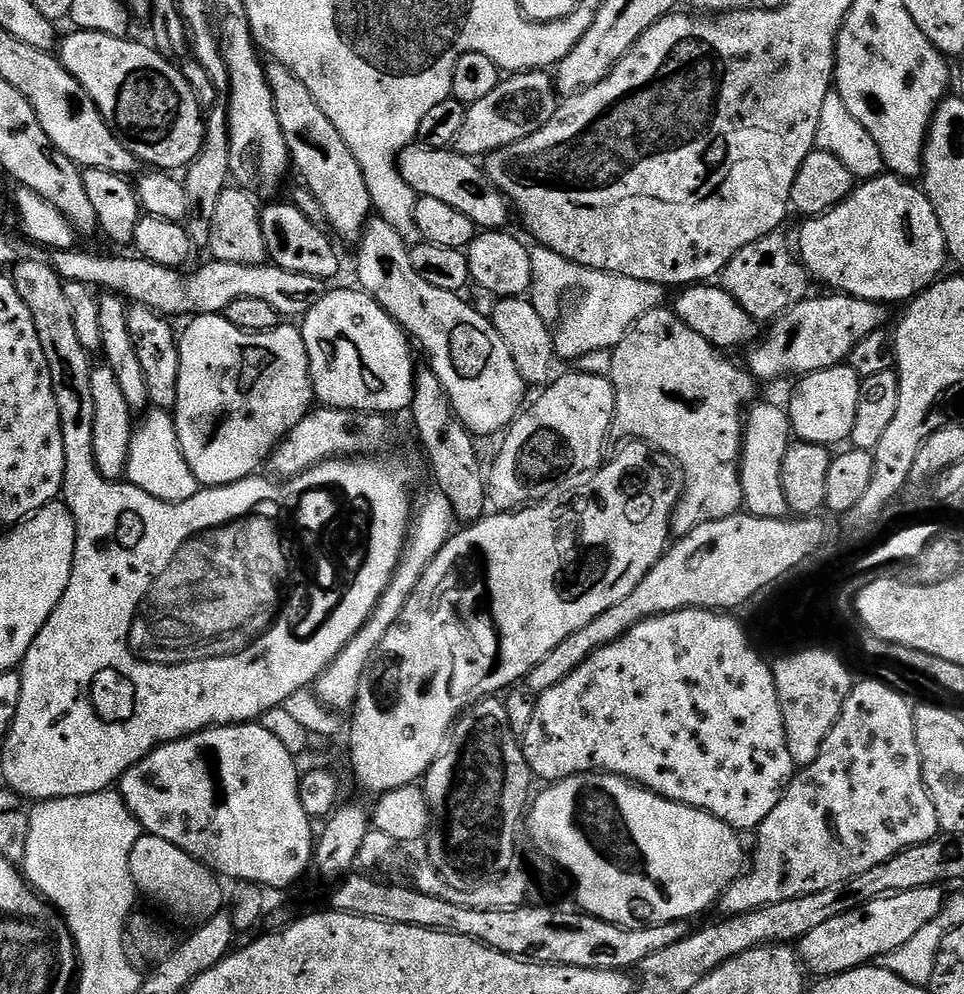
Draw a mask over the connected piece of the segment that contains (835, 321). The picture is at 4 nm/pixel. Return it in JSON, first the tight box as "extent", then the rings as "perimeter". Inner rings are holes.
{"extent":[746,294,889,381],"perimeter":[[[843,294],[824,295],[828,296],[813,295],[786,310],[767,325],[768,333],[765,336],[763,333],[747,349],[746,368],[757,381],[780,380],[783,376],[803,378],[818,370],[843,365],[862,338],[885,327],[889,309],[880,301]]]}

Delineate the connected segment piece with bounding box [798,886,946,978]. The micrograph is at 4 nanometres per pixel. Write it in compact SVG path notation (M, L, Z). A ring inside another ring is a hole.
M933 886L893 892L866 902L861 908L855 908L846 914L838 914L838 918L830 918L830 922L810 930L810 934L798 941L801 965L811 975L813 972L813 977L823 978L879 961L881 956L898 950L898 946L906 946L906 942L910 942L910 938L914 938L914 934L918 934L918 930L922 930L926 922L932 922L938 916L944 908L944 890L943 887Z

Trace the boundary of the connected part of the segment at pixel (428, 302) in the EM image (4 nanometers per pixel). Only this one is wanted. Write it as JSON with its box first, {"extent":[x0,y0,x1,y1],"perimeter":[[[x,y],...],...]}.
{"extent":[356,218,526,437],"perimeter":[[[379,218],[369,219],[368,226],[358,241],[358,247],[360,249],[356,252],[356,276],[360,279],[359,287],[372,299],[377,300],[417,345],[420,343],[424,347],[425,354],[429,356],[425,357],[430,361],[434,374],[438,374],[438,382],[442,382],[456,417],[477,437],[492,436],[495,432],[503,433],[516,419],[525,403],[526,385],[522,374],[518,374],[518,366],[506,342],[502,342],[491,319],[485,313],[483,316],[478,309],[471,308],[463,300],[463,295],[438,290],[438,286],[430,286],[430,282],[424,281],[418,275],[418,270],[414,270],[414,262],[410,262],[409,245],[404,243],[398,230],[394,230],[390,222]]]}

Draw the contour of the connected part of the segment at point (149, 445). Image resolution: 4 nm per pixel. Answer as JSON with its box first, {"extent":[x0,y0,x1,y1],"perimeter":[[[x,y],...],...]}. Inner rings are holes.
{"extent":[127,408,202,504],"perimeter":[[[152,408],[145,411],[143,416],[144,421],[141,424],[139,421],[135,425],[130,442],[127,483],[138,486],[138,490],[146,490],[146,494],[168,504],[177,504],[186,498],[194,498],[194,494],[198,494],[202,486],[198,478],[194,478],[194,470],[190,470],[182,454],[173,413],[163,412],[161,408]]]}

